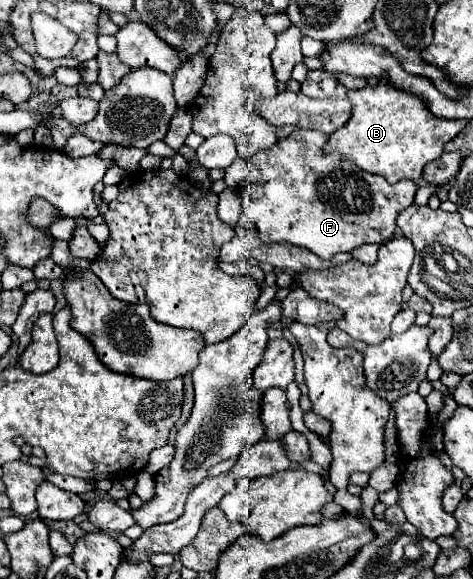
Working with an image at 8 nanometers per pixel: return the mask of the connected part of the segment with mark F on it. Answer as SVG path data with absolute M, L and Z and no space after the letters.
M295 128L289 136L279 138L275 146L263 148L251 158L251 172L239 186L243 198L241 218L257 226L259 238L263 242L289 242L309 248L319 258L331 260L337 252L351 252L363 244L381 244L393 238L393 232L397 228L395 220L407 206L413 204L419 186L411 180L387 184L383 176L369 174L357 168L355 162L347 158L323 152L323 146L327 146L327 138L329 136L323 132Z

